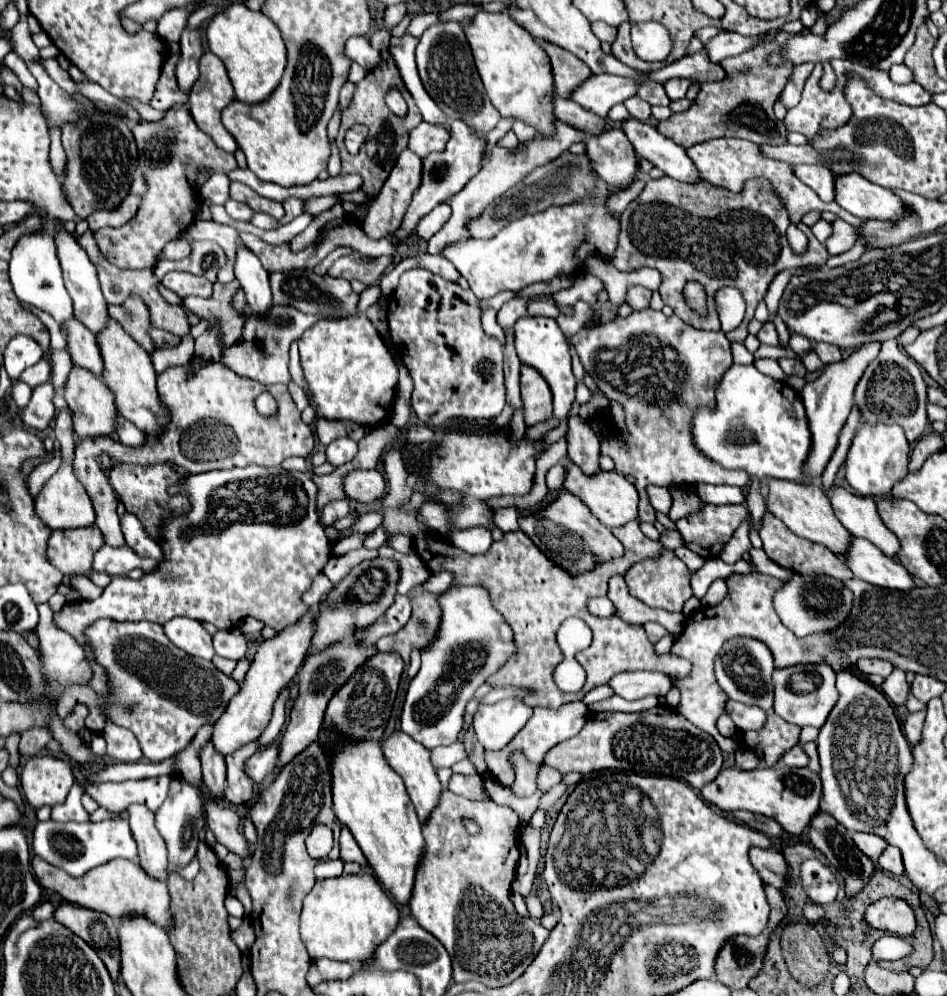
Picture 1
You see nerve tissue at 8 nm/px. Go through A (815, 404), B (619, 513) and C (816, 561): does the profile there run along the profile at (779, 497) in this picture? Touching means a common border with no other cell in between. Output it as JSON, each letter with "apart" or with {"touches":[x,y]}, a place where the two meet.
{"A":{"touches":[808,483]},"B":"apart","C":{"touches":[805,537]}}

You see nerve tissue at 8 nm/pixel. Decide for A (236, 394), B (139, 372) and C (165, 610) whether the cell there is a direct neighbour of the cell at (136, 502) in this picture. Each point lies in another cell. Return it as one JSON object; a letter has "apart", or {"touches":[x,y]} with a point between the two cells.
{"A":{"touches":[146,464]},"B":"apart","C":{"touches":[172,512]}}

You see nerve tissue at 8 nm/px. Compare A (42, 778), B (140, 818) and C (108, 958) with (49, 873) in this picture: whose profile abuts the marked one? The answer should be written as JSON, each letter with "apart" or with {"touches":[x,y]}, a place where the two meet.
{"A":"apart","B":{"touches":[149,875]},"C":{"touches":[90,908]}}

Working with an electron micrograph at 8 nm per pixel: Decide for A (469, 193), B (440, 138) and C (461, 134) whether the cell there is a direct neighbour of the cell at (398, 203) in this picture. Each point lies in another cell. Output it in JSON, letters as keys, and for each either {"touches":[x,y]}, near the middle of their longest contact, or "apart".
{"A":"apart","B":{"touches":[414,152]},"C":{"touches":[412,197]}}

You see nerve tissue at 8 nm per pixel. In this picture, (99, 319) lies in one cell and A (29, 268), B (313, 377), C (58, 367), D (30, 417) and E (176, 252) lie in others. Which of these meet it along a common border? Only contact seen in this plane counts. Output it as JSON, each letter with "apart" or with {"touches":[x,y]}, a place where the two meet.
{"A":{"touches":[62,277]},"B":"apart","C":"apart","D":"apart","E":"apart"}

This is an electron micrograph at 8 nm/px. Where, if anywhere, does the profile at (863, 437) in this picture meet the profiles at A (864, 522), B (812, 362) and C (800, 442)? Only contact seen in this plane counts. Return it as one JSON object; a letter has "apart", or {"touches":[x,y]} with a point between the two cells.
{"A":{"touches":[863,496]},"B":"apart","C":"apart"}

